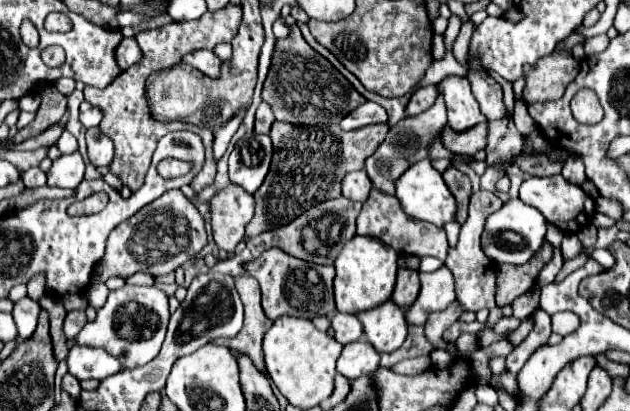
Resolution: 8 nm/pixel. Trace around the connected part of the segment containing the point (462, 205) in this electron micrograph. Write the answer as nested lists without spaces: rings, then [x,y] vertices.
[[[449,166],[447,172],[443,172],[443,180],[447,182],[449,192],[455,196],[457,200],[457,212],[455,212],[455,220],[459,224],[465,222],[467,218],[467,206],[469,206],[469,196],[471,196],[471,186],[469,186],[469,178],[465,174],[461,174],[455,166]]]

